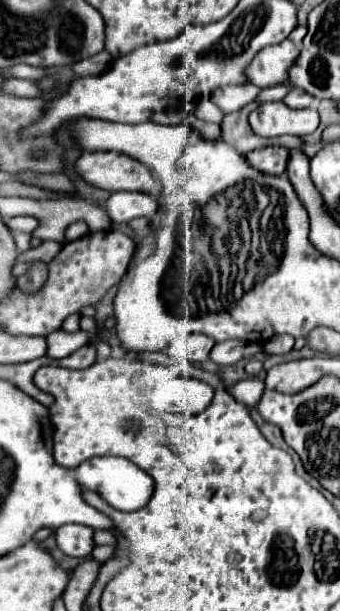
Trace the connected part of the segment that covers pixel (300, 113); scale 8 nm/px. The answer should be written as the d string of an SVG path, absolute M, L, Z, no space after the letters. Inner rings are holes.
M282 101L262 103L248 117L250 129L254 135L272 139L282 135L304 137L316 131L318 111L314 109L290 109Z

